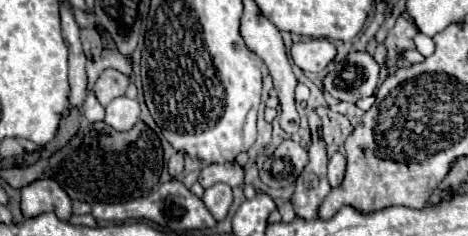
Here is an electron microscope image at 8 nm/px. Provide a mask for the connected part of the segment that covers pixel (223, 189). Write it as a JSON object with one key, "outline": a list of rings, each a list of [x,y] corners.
{"outline":[[[213,184],[211,188],[205,190],[203,202],[211,210],[215,220],[223,220],[227,216],[227,212],[229,212],[229,206],[233,204],[231,186],[227,186],[227,184]]]}

